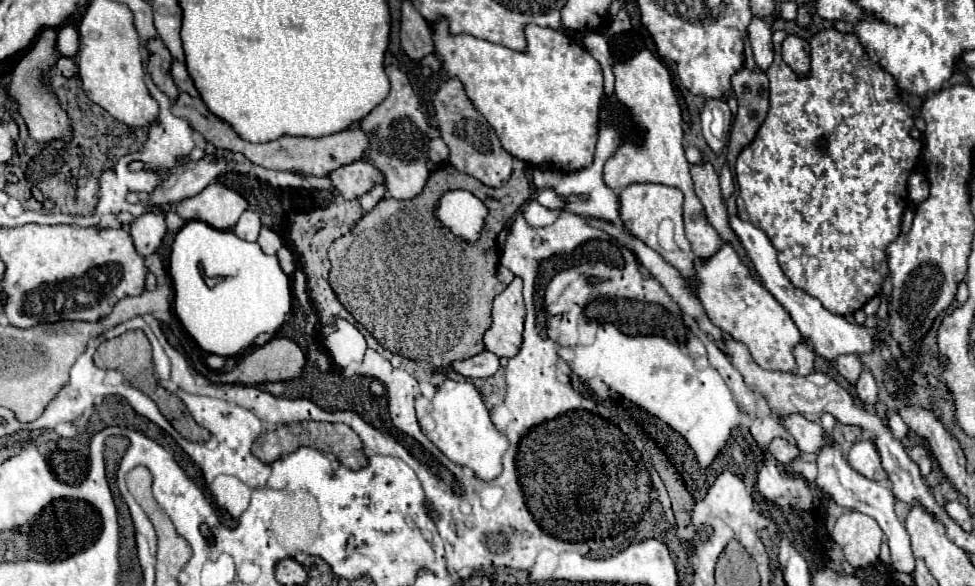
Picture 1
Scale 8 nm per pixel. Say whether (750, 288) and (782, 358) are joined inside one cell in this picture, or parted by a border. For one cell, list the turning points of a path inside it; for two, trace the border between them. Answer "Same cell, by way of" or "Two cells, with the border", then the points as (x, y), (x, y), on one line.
Same cell, by way of (764, 302), (766, 315), (782, 342)

